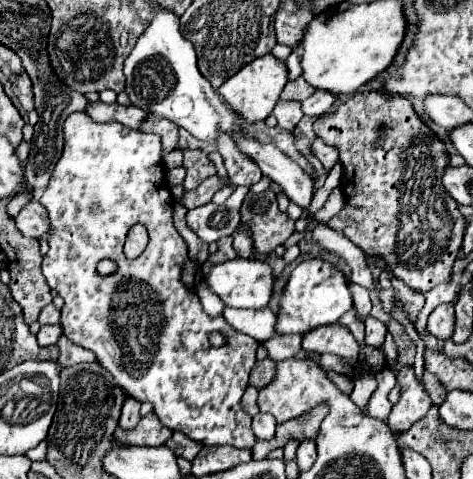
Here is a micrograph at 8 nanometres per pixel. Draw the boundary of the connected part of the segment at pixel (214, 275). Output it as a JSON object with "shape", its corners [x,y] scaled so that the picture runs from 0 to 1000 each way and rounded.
{"shape":[[[497,537],[488,545],[471,545],[471,549],[455,549],[446,553],[442,570],[429,574],[429,582],[442,595],[442,608],[463,616],[467,628],[476,637],[488,641],[514,641],[514,645],[552,645],[564,641],[573,616],[577,616],[577,574],[573,574],[573,557],[556,545],[543,541],[514,541],[514,537]]]}

